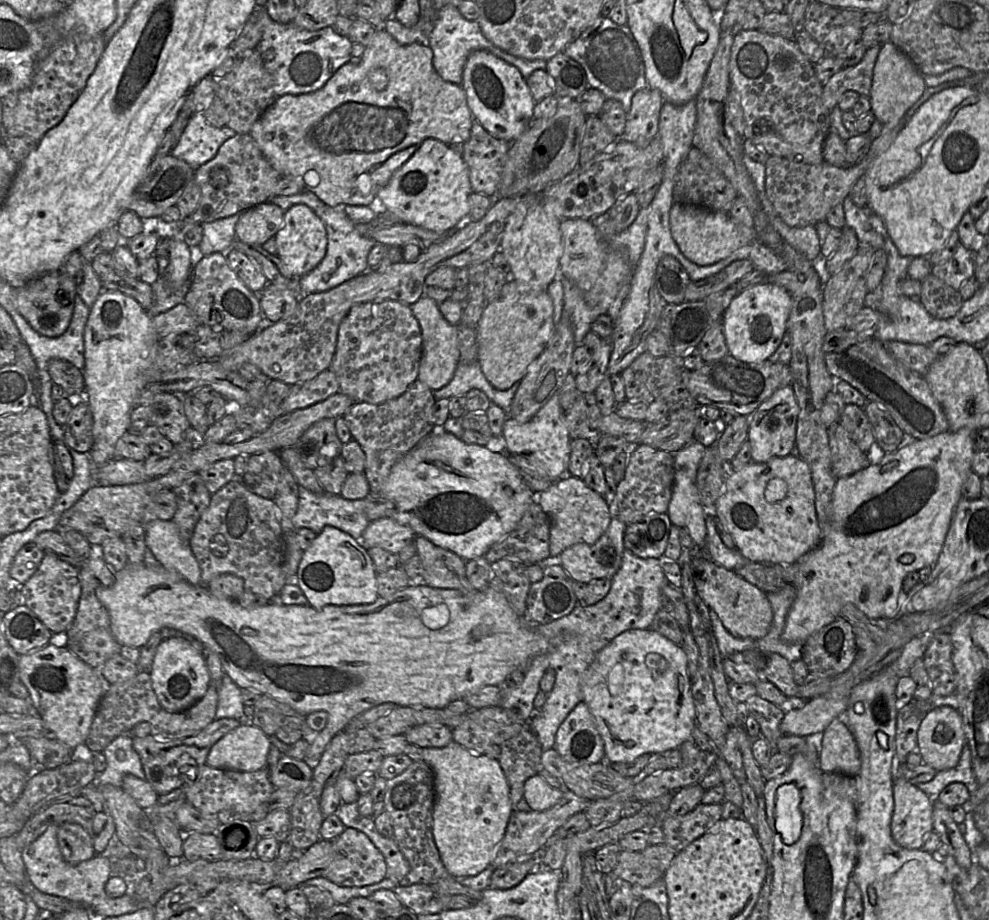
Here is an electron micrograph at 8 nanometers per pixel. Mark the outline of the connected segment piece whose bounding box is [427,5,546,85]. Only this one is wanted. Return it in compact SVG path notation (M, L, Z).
M446 5L442 7L435 16L433 30L427 40L427 44L433 51L433 66L439 76L446 82L461 85L463 80L463 69L471 53L477 50L488 51L519 70L526 80L536 69L545 70L546 61L526 60L513 56L490 42L481 32L477 21L466 20L460 13L458 7Z

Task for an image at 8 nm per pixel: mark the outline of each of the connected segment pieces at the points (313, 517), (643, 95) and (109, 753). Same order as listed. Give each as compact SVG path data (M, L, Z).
M299 486L298 490L298 507L292 518L295 530L300 528L310 528L318 535L325 526L330 525L347 532L357 539L362 537L363 532L370 524L370 521L365 513L367 498L347 500L340 496L340 494L329 494L326 492L323 494L315 494L302 486Z
M647 86L637 91L632 97L632 104L627 113L624 135L618 139L625 139L639 147L646 147L658 134L659 118L664 97L658 89Z
M132 734L116 737L102 753L106 758L107 766L102 773L97 774L93 782L121 787L126 774L145 779L140 756L133 748Z

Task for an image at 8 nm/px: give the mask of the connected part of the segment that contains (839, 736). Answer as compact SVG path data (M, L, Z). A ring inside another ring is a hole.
M838 717L822 733L819 767L823 772L857 776L861 768L857 743L848 726Z

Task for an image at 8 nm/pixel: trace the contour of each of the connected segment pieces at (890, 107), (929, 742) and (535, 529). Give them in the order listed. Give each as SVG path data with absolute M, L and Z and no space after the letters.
M892 42L882 44L873 73L873 82L869 95L871 112L883 125L898 123L907 111L922 96L926 84L921 72L910 58Z
M939 706L925 714L917 731L917 750L923 763L936 771L954 768L966 744L958 710Z
M537 502L527 509L517 527L491 546L485 559L494 563L511 559L526 566L537 564L550 556L550 518Z

